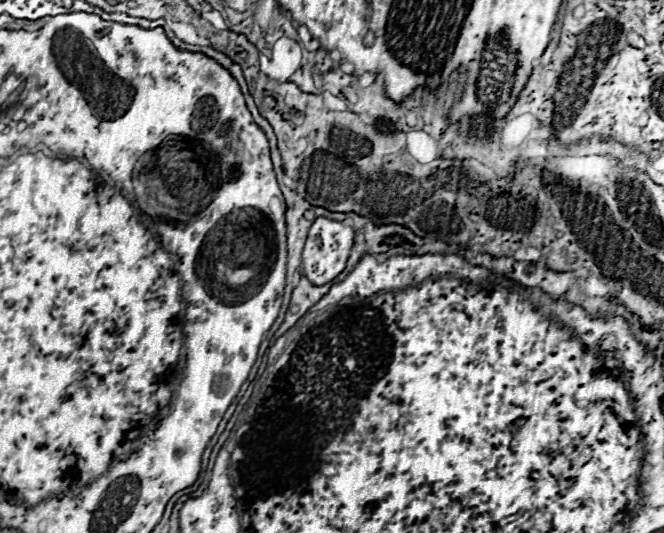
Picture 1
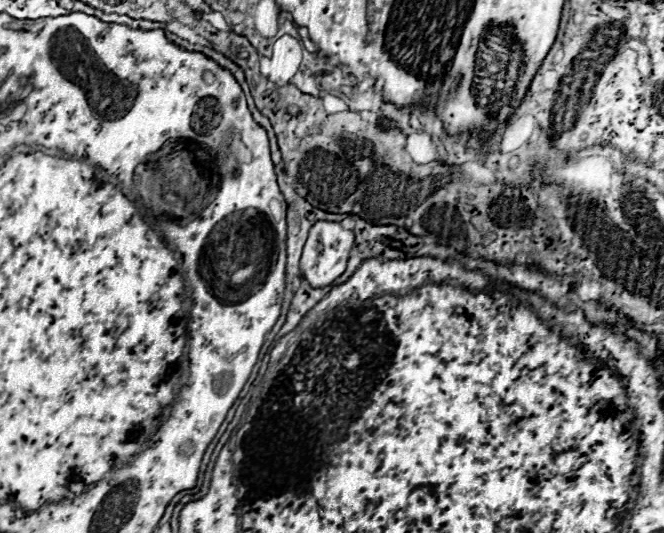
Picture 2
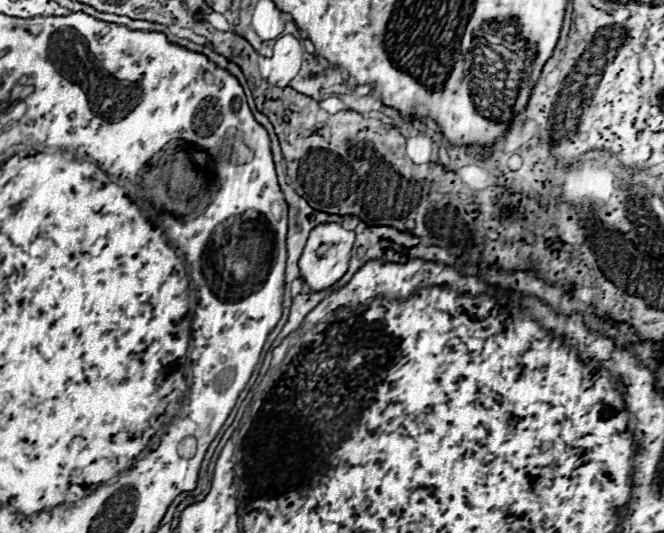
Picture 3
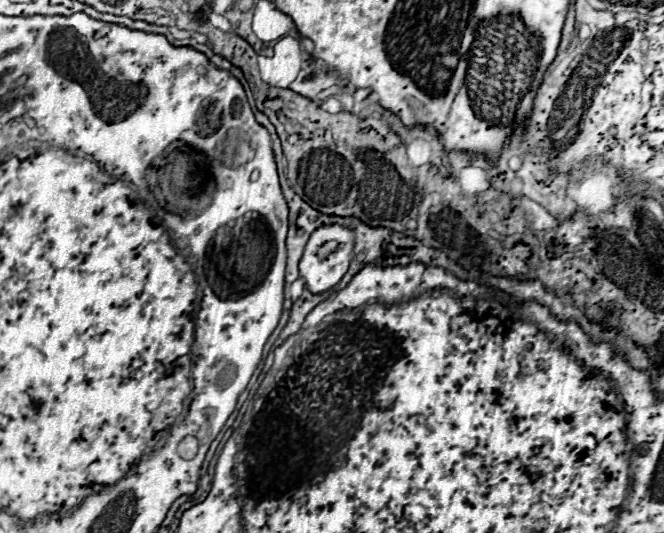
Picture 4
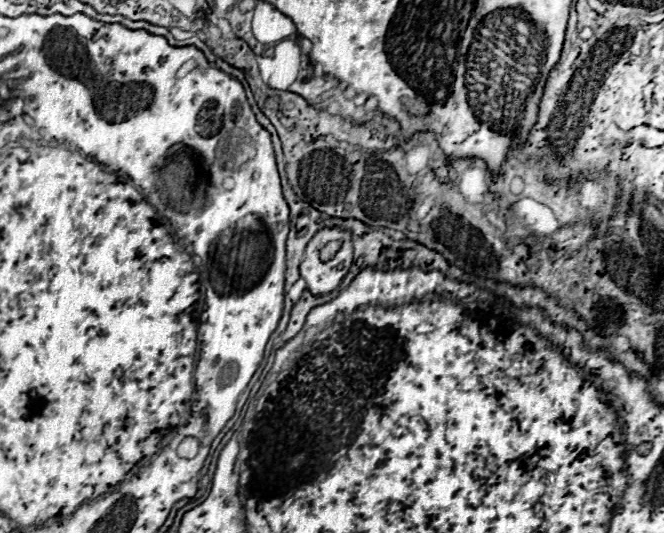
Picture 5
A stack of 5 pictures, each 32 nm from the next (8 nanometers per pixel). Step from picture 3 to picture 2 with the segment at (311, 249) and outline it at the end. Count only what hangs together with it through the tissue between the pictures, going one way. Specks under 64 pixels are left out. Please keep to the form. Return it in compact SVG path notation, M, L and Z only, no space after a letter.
M328 220L316 222L310 230L310 236L306 240L306 246L304 246L304 252L300 258L302 276L312 284L312 288L330 286L338 276L344 274L352 246L354 246L354 232L352 230L342 228L338 222L328 222Z

